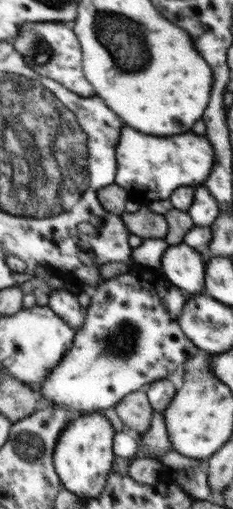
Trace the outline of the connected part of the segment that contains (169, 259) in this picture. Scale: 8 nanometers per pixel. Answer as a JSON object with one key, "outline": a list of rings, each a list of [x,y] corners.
{"outline":[[[182,242],[164,251],[160,270],[177,288],[196,296],[205,294],[205,265],[202,254]]]}

